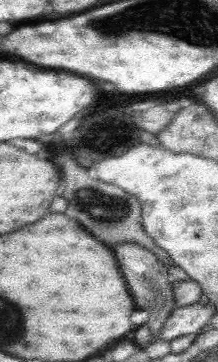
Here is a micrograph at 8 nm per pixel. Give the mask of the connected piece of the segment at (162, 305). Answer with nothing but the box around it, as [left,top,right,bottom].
[113,243,176,334]

